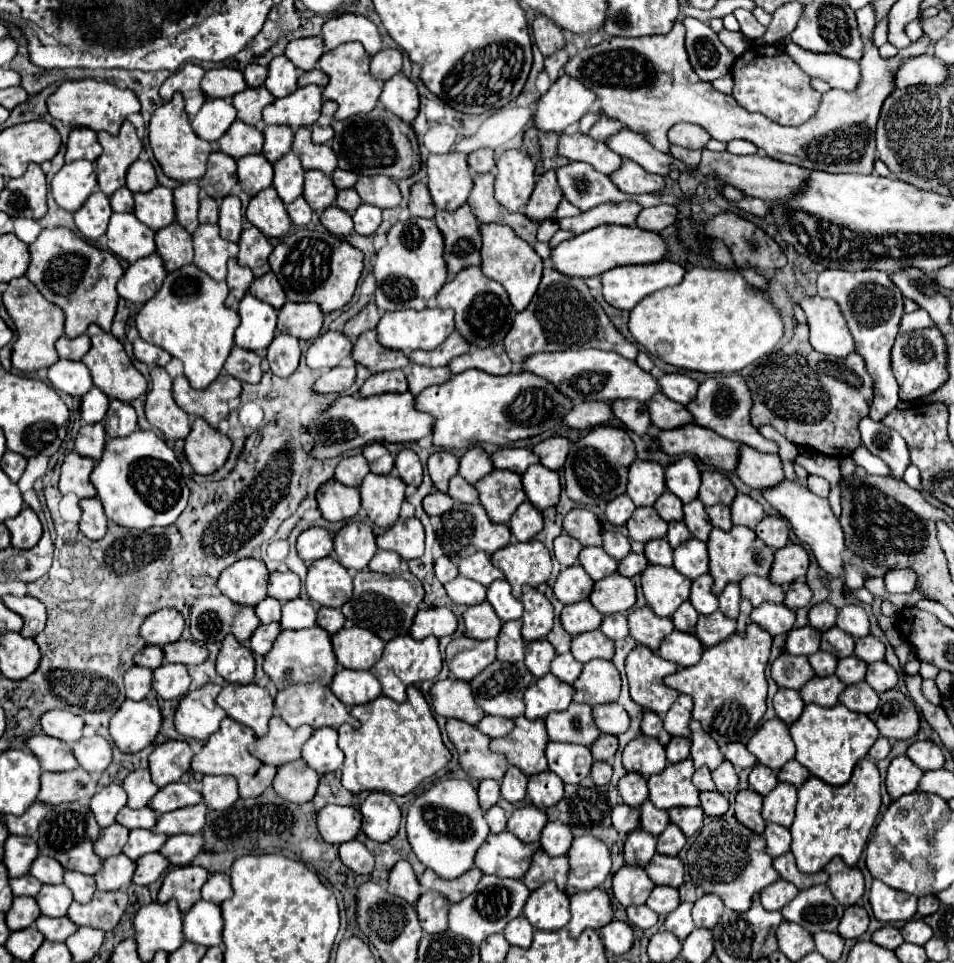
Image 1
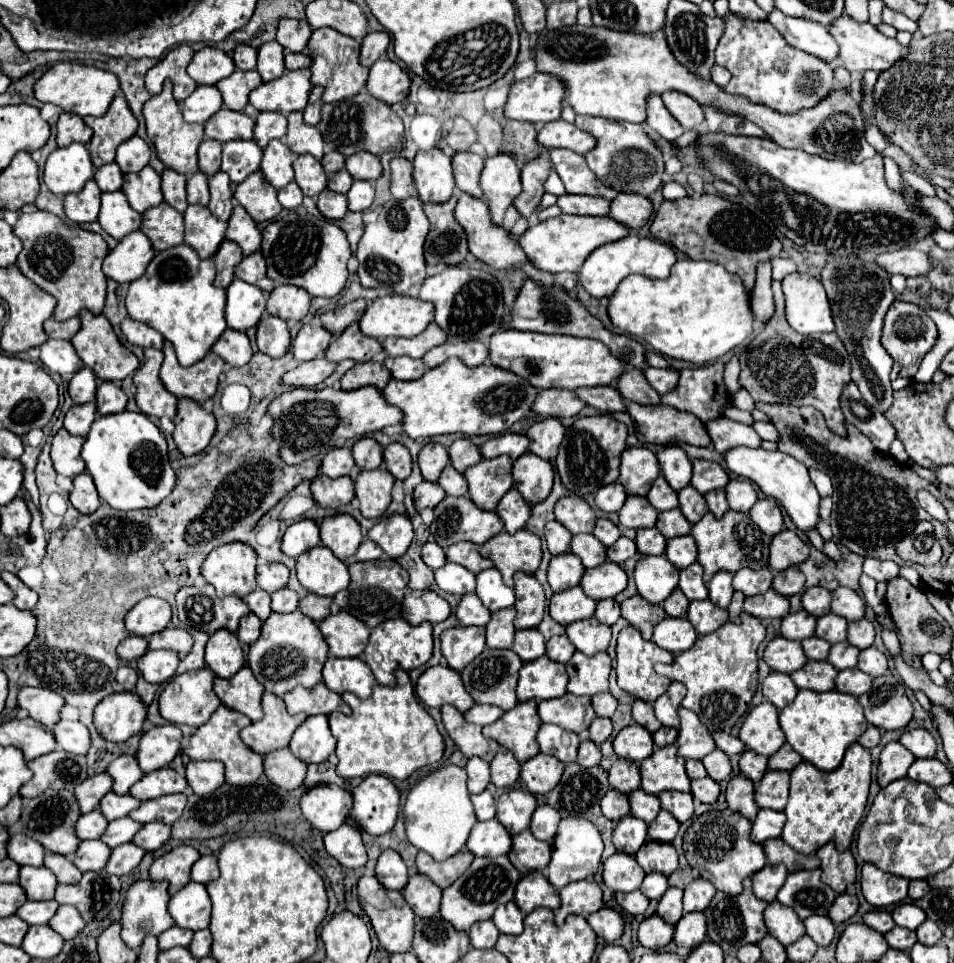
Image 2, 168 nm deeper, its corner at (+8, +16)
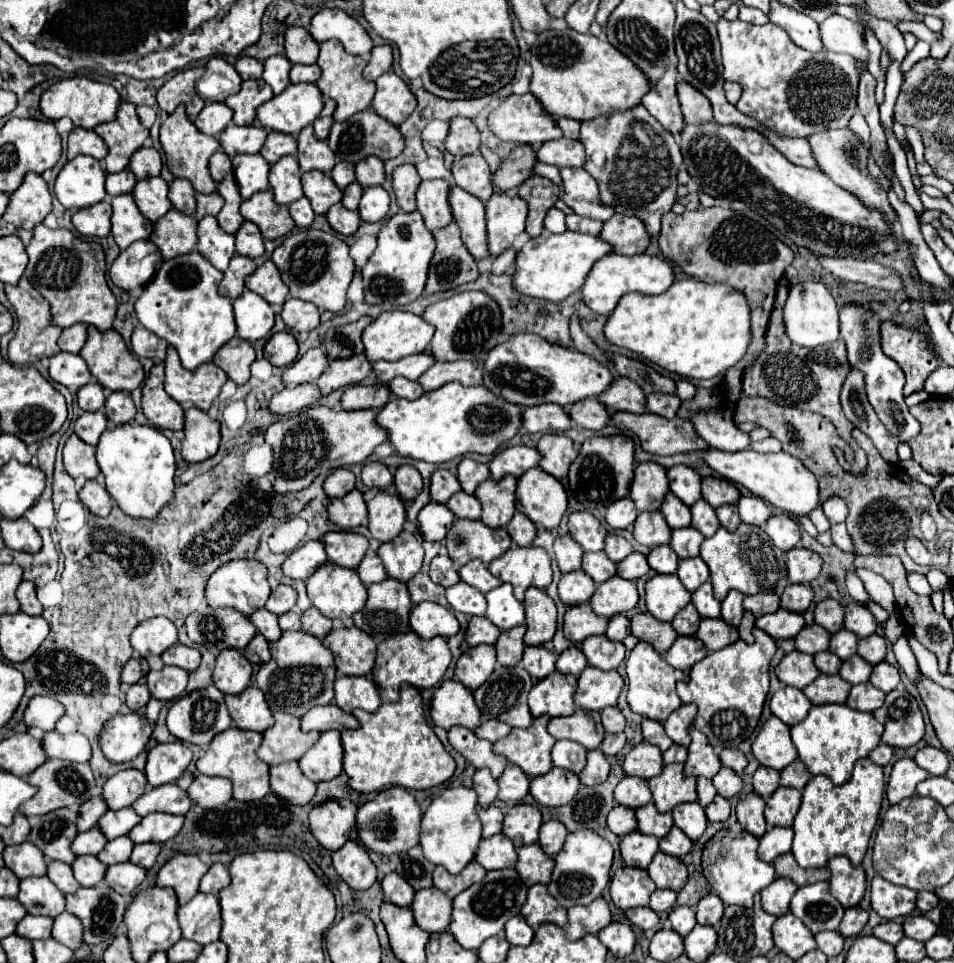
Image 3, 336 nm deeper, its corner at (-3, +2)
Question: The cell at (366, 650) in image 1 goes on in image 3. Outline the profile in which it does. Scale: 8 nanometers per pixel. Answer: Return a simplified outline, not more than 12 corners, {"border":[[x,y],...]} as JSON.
{"border":[[352,628],[332,630],[324,646],[338,672],[372,672],[376,642]]}

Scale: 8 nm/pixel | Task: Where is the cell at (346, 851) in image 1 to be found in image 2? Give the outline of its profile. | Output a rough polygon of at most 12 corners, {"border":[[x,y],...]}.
{"border":[[361,832],[325,834],[325,850],[345,868],[367,864]]}

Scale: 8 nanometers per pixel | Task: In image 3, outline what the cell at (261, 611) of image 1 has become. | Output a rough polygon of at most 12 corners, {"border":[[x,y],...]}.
{"border":[[268,610],[248,616],[256,630],[268,640],[280,638],[278,616]]}

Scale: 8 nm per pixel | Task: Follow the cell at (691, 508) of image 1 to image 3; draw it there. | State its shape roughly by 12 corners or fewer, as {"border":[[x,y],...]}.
{"border":[[702,498],[692,506],[692,526],[706,538],[720,528]]}

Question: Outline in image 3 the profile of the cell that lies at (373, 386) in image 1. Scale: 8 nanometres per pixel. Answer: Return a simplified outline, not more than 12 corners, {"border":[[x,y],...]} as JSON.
{"border":[[350,386],[344,410],[380,410],[390,400],[388,386]]}

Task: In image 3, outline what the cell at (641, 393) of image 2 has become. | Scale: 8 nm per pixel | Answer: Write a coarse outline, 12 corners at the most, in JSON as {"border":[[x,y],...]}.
{"border":[[616,376],[598,396],[612,412],[646,412],[646,396],[630,378]]}

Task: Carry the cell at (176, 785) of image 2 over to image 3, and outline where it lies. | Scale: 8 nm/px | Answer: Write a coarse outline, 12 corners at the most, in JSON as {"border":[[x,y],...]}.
{"border":[[162,784],[134,804],[138,816],[186,814],[190,798],[176,784]]}

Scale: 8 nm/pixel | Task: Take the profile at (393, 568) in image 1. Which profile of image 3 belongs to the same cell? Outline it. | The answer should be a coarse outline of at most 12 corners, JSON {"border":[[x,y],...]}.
{"border":[[376,554],[364,556],[356,572],[364,586],[382,582],[386,570]]}

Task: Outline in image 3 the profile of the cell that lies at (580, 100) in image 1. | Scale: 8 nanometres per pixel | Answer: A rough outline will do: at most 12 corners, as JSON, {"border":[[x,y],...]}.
{"border":[[510,94],[488,128],[504,142],[538,146],[562,138],[528,94]]}

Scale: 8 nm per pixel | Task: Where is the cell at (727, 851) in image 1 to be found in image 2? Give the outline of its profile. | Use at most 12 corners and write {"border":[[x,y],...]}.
{"border":[[729,808],[693,818],[685,858],[737,896],[765,852]]}

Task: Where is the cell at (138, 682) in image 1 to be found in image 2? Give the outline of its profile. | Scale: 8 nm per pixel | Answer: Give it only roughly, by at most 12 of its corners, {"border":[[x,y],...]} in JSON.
{"border":[[123,664],[117,682],[127,692],[135,690],[137,670]]}

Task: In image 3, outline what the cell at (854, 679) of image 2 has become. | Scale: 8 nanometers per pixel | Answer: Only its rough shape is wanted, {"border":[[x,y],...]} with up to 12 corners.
{"border":[[866,684],[852,686],[846,704],[874,712],[886,694]]}

